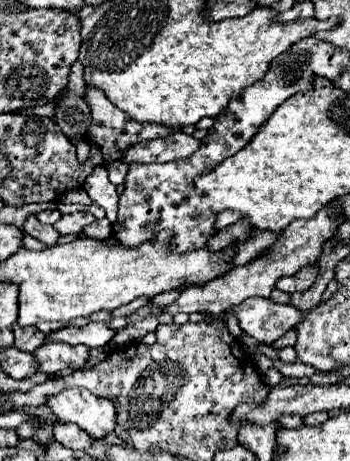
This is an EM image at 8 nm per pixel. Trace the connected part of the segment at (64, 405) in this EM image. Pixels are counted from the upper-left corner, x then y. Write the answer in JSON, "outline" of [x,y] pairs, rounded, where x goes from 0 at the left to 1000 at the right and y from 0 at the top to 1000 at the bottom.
{"outline":[[[206,839],[166,857],[143,857],[131,879],[154,892],[166,913],[211,918],[274,952],[291,952],[303,939],[326,935],[326,874],[314,874],[314,866],[274,861],[240,839]]]}

